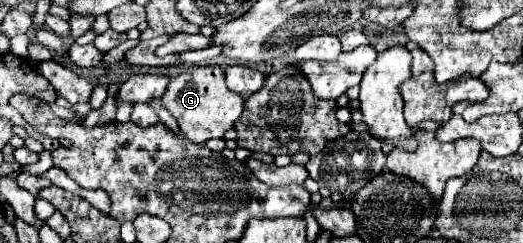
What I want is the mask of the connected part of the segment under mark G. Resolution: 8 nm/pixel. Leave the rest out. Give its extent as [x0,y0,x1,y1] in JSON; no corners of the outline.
[161,67,243,143]

